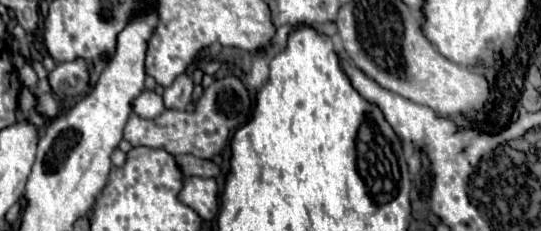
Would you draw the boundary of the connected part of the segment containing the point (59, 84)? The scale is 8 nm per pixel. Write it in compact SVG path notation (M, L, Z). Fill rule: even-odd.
M83 59L71 63L59 63L49 73L49 85L59 97L79 97L87 93L89 87L89 69Z

